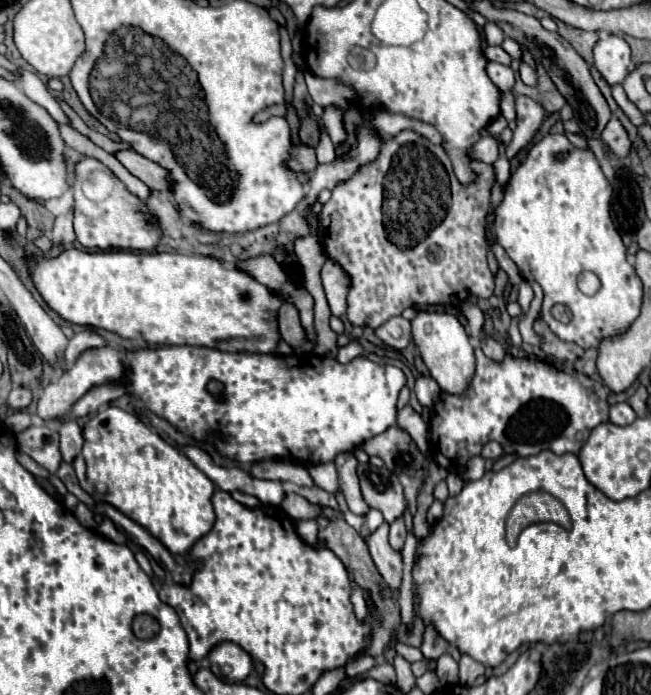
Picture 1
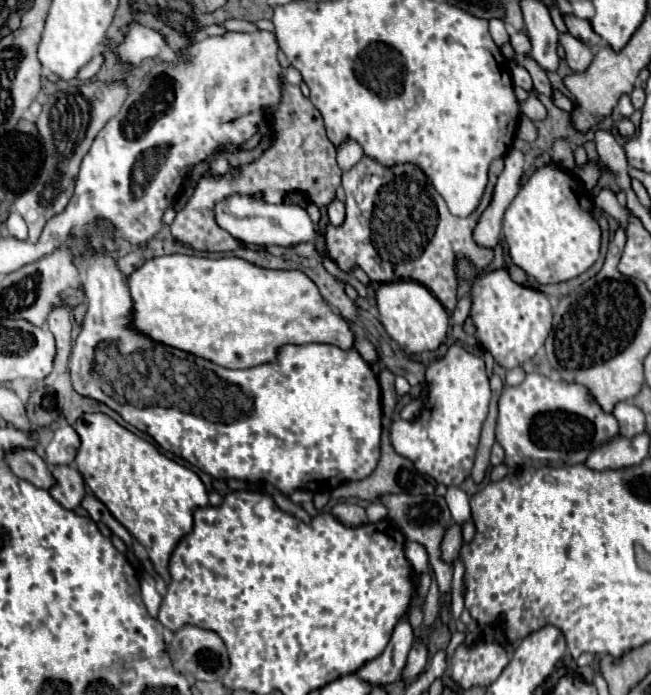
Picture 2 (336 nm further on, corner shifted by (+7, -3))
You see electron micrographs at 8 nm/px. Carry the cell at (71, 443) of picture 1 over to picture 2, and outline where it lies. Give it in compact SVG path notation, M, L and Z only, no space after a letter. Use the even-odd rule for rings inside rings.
M62 464L62 466L54 466L52 474L56 478L56 486L50 488L52 498L62 508L68 508L68 510L74 510L76 506L80 506L80 502L82 502L82 498L86 494L84 480L82 480L80 472L74 466Z

